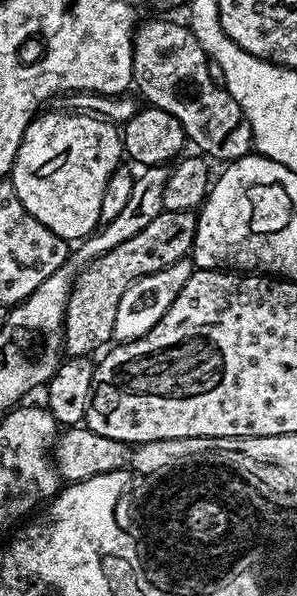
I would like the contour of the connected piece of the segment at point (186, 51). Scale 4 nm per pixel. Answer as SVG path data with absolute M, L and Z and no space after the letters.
M146 22L134 32L133 85L149 105L172 112L184 128L187 139L199 146L207 159L219 158L222 164L238 161L254 150L252 128L236 100L208 76L210 59L200 48L200 40L189 25L178 22Z

